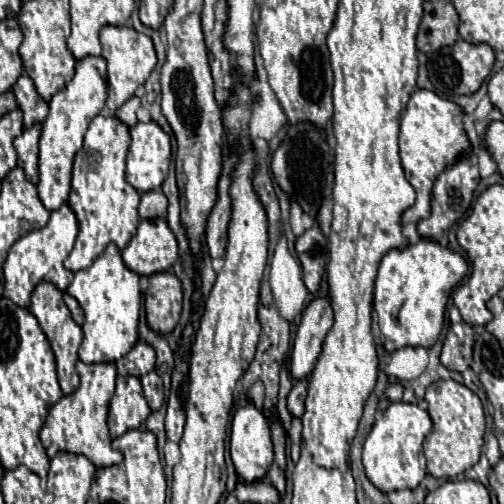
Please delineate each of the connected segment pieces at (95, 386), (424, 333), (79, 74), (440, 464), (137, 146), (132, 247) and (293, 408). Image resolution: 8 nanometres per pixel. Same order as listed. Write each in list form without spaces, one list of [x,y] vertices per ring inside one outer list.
[[[79,360],[77,372],[81,378],[81,386],[73,394],[63,396],[57,404],[51,406],[49,416],[39,432],[45,452],[49,458],[53,458],[57,452],[83,454],[97,468],[107,468],[107,466],[119,464],[123,460],[123,454],[115,452],[111,448],[111,436],[107,430],[107,408],[109,408],[109,400],[115,392],[115,378],[117,378],[115,366],[113,366],[113,362],[85,364]]]
[[[427,238],[419,240],[415,246],[409,244],[405,250],[389,250],[383,256],[375,280],[373,310],[383,336],[383,348],[389,354],[405,346],[429,350],[439,340],[449,294],[455,284],[463,280],[467,268],[461,254]]]
[[[89,56],[77,62],[73,80],[53,96],[49,102],[49,114],[43,122],[43,132],[39,140],[39,184],[37,192],[47,210],[59,210],[67,204],[71,192],[71,170],[73,158],[83,146],[83,136],[91,120],[103,110],[107,98],[107,72],[105,60],[101,56]]]
[[[455,380],[433,382],[425,392],[425,400],[429,404],[427,412],[433,420],[433,432],[423,442],[427,472],[435,478],[455,478],[475,466],[479,460],[485,432],[485,414],[481,400],[465,384],[459,384]]]
[[[157,122],[135,124],[131,130],[131,146],[127,156],[127,182],[137,192],[159,190],[169,172],[171,138]]]
[[[163,218],[141,220],[135,236],[121,256],[131,272],[151,276],[169,270],[177,262],[177,240]]]
[[[299,380],[293,384],[293,390],[287,398],[287,408],[291,412],[293,418],[301,418],[303,416],[303,402],[307,396],[307,380]]]

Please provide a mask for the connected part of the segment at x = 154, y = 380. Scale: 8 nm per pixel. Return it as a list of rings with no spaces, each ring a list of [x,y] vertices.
[[[149,372],[147,376],[141,378],[141,384],[143,384],[149,408],[153,412],[159,410],[163,406],[163,382],[161,382],[161,378],[155,372]]]

